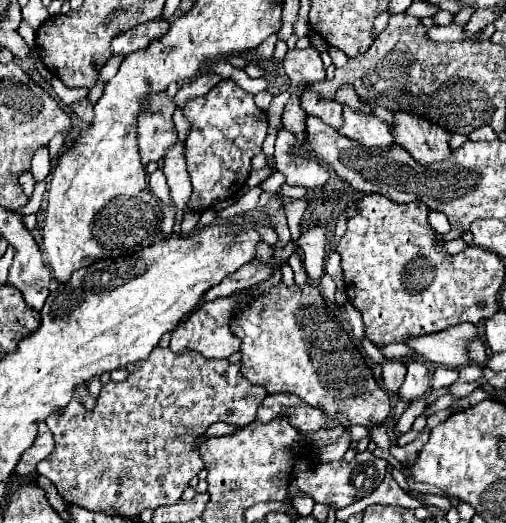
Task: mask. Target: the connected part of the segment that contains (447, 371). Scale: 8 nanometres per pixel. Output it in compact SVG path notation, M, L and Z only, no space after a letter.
M438 366L432 374L432 388L440 388L440 386L450 386L458 380L458 370L454 368L444 368L444 366Z

